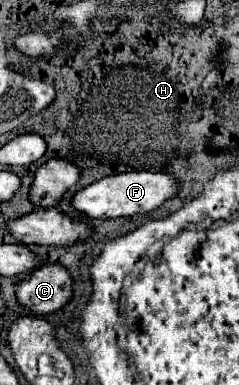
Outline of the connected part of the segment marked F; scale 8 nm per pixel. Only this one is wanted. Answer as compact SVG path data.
M123 172L115 176L105 176L83 190L75 192L71 198L71 206L85 214L87 218L119 218L119 216L133 216L133 214L147 214L161 206L167 198L177 194L177 180L169 174L159 172Z

